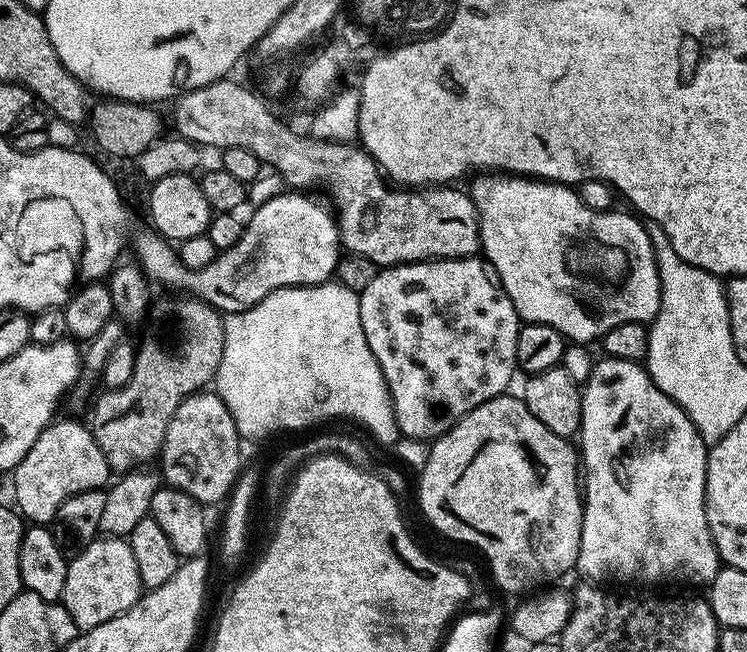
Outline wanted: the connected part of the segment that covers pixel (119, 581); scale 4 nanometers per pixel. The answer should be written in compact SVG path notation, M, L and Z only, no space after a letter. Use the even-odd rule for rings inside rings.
M101 535L84 545L69 559L62 603L70 618L74 618L77 629L87 630L102 626L102 622L118 618L118 614L130 610L130 606L134 606L134 602L138 602L141 595L138 565L134 562L134 554L127 539Z

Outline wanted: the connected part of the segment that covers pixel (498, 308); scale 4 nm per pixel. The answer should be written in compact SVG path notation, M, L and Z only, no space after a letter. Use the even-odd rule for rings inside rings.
M453 258L451 260L419 260L417 264L394 264L391 266L384 266L379 269L374 278L374 282L370 282L370 286L366 286L366 290L362 290L359 294L360 298L360 317L362 318L362 330L366 334L366 342L370 346L370 350L374 354L374 358L378 362L378 366L382 370L382 374L386 378L388 383L388 393L392 399L392 405L394 406L394 414L396 415L396 421L400 427L401 437L410 440L423 440L425 442L431 442L436 439L437 436L441 436L443 432L448 432L464 415L470 410L474 410L478 406L482 406L482 402L486 402L490 398L495 396L503 396L509 391L508 383L512 380L512 375L517 375L518 369L516 367L516 355L518 354L518 334L520 333L521 319L518 313L514 310L514 302L510 302L510 298L505 294L503 288L494 279L493 273L490 271L489 265L480 258Z

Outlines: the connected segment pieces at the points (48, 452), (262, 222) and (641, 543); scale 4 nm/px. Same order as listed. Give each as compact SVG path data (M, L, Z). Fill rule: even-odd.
M59 420L38 434L26 458L11 473L16 487L15 507L25 521L36 526L51 525L66 498L86 490L103 489L109 483L110 469L102 450L98 450L98 442L94 442L91 427L76 420Z
M284 190L281 196L272 196L265 204L256 208L252 217L247 217L244 233L234 246L223 249L210 266L202 270L190 270L180 261L177 249L155 231L147 230L136 240L136 256L149 281L165 284L165 289L197 296L221 314L241 312L266 298L279 288L298 288L306 284L322 284L333 279L336 264L342 255L340 225L337 224L333 209L327 203L311 200L311 195L300 190Z
M613 356L597 359L592 366L590 378L582 386L580 393L582 402L582 418L580 419L580 440L578 452L582 457L584 502L584 521L582 522L582 542L580 553L576 559L576 568L581 577L592 582L607 582L612 584L704 584L711 585L713 578L722 567L720 555L716 553L716 543L706 522L704 509L704 487L706 486L706 466L708 465L708 448L706 441L701 438L700 431L690 422L688 415L676 405L670 397L662 394L658 386L650 378L647 367L634 360L623 360Z

